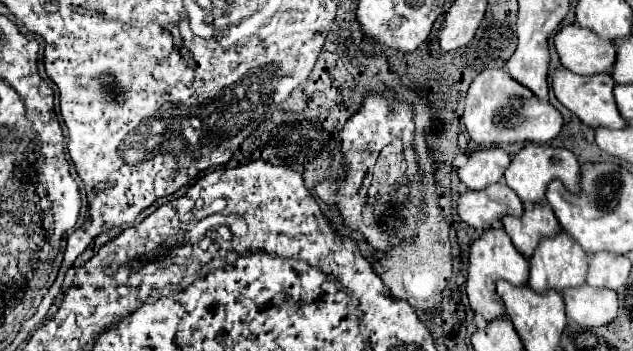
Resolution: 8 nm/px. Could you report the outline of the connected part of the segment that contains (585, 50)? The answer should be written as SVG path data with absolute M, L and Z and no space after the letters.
M569 24L557 30L553 38L559 60L565 68L577 74L611 74L615 62L615 46L609 40L599 38L593 30Z

